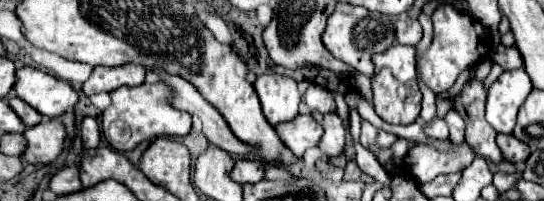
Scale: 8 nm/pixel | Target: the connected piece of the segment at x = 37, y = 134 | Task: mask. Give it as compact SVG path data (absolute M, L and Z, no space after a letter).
M49 119L49 121L41 121L35 127L29 127L23 133L29 141L25 153L21 155L21 159L27 165L47 165L53 163L61 151L63 151L63 143L65 143L65 127L61 121Z

